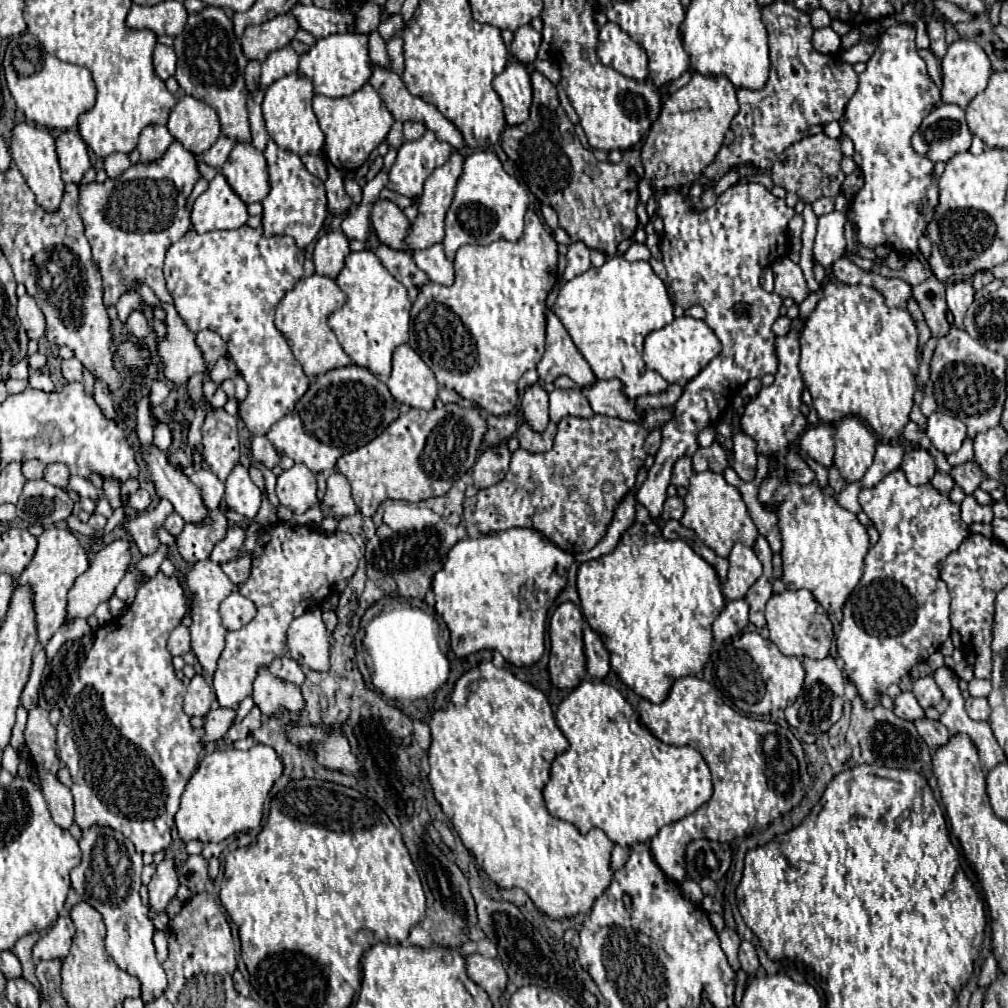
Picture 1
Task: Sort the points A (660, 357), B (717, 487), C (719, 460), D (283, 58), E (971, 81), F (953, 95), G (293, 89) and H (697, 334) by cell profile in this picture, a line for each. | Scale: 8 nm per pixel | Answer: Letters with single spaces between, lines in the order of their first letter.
A H
B
C
D
E F
G

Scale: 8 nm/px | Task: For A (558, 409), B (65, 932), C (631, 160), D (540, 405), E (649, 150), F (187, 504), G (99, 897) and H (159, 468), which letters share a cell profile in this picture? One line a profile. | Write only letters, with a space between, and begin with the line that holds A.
A
B
C
D
E
F H
G

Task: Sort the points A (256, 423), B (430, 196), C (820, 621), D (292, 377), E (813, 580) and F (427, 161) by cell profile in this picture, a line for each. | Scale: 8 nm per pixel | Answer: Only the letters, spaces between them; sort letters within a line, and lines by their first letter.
A D
B
C
E
F

